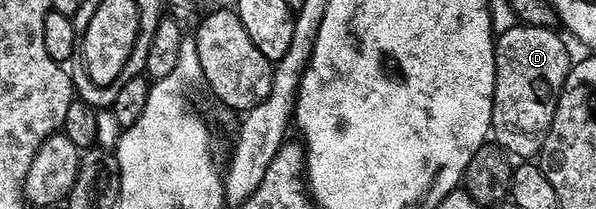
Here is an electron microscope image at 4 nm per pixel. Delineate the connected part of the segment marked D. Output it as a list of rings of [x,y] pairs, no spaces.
[[[517,22],[512,29],[497,35],[495,41],[496,81],[490,132],[495,143],[513,157],[532,158],[546,142],[560,91],[574,60],[568,57],[563,38],[552,28]]]

